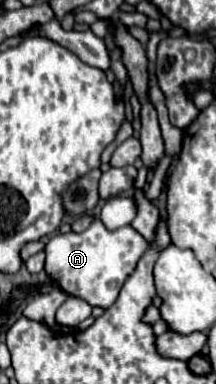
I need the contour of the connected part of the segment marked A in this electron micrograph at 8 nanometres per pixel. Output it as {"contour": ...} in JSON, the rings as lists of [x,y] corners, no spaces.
{"contour":[[[94,220],[88,230],[74,234],[56,234],[46,244],[46,274],[68,294],[86,300],[90,306],[108,308],[118,298],[126,278],[134,272],[146,252],[148,242],[132,226],[108,230],[102,220]]]}

